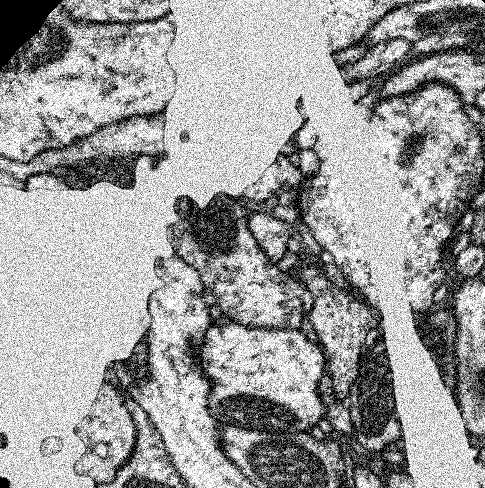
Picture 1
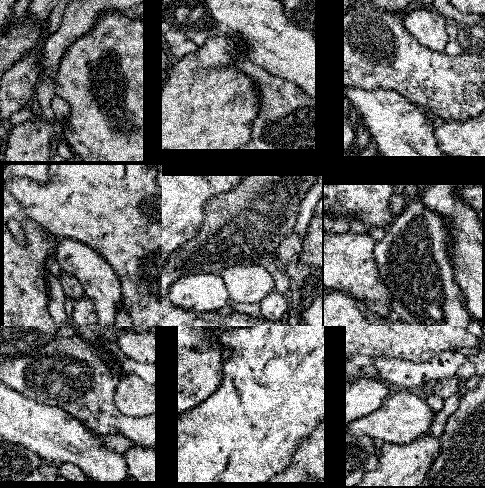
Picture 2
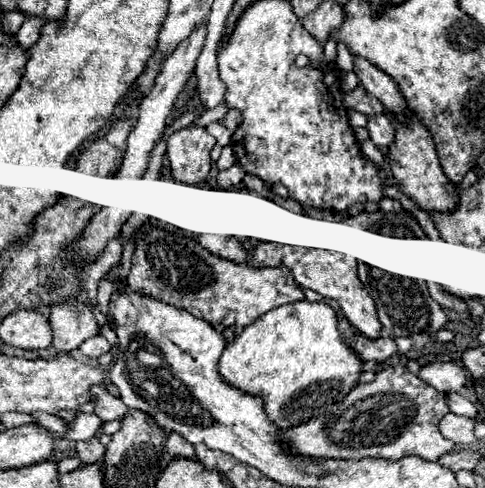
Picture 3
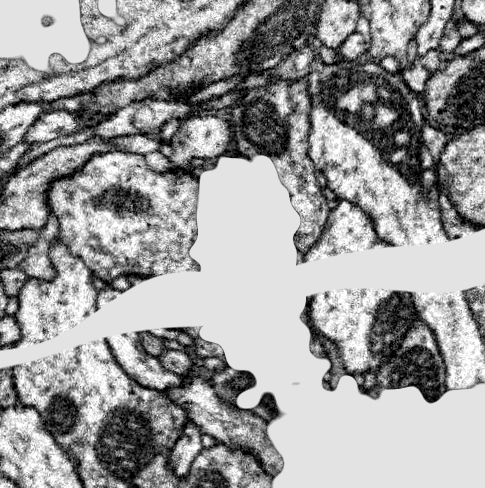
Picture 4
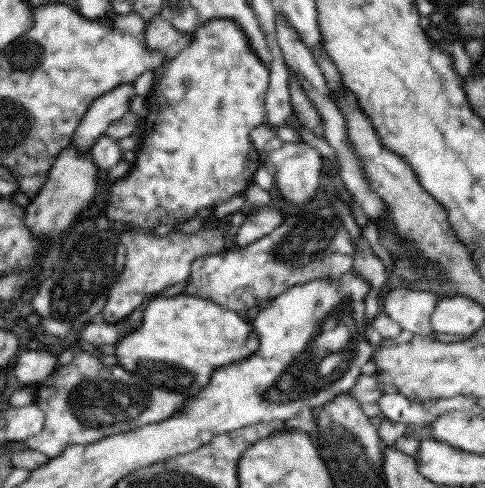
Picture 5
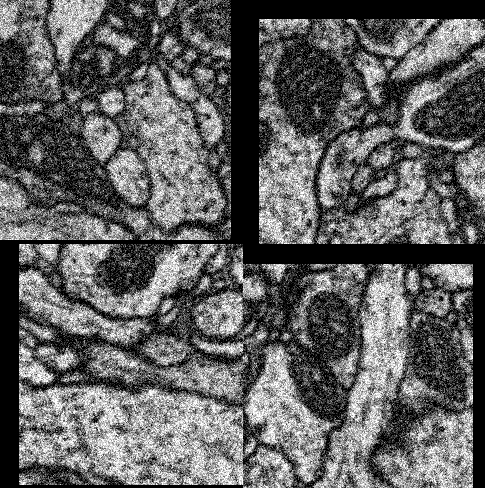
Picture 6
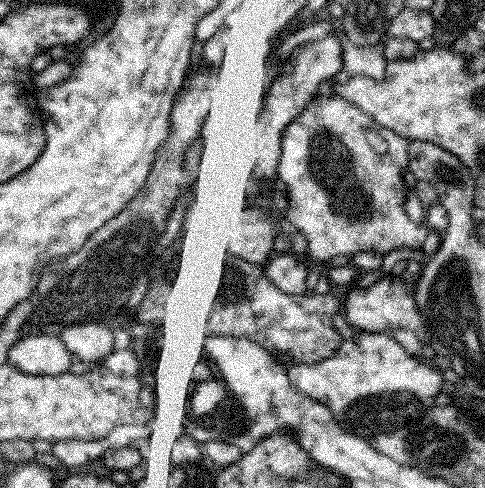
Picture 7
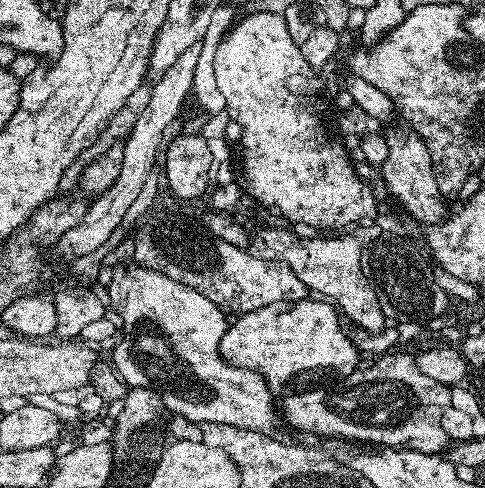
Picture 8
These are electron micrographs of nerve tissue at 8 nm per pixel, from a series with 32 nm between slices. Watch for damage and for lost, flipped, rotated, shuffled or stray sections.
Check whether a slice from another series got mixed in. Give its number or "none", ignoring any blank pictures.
none

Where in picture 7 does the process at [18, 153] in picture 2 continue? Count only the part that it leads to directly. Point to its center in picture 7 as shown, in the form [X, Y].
[247, 235]

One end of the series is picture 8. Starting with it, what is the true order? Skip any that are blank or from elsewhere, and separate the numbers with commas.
8, 3, 5, 1, 4, 2, 6, 7

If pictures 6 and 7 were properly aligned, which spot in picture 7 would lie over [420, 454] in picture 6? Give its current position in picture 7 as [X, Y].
[275, 486]

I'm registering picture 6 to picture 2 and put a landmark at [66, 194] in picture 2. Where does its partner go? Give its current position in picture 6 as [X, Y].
[277, 221]

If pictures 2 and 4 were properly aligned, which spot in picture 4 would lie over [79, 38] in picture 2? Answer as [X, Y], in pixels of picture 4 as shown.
[85, 166]

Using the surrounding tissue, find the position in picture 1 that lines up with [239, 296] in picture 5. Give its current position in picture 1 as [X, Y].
[242, 306]

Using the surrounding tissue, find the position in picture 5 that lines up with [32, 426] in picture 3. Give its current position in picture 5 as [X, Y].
[449, 409]

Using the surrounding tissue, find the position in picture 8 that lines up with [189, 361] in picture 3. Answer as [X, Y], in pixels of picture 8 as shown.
[194, 337]

